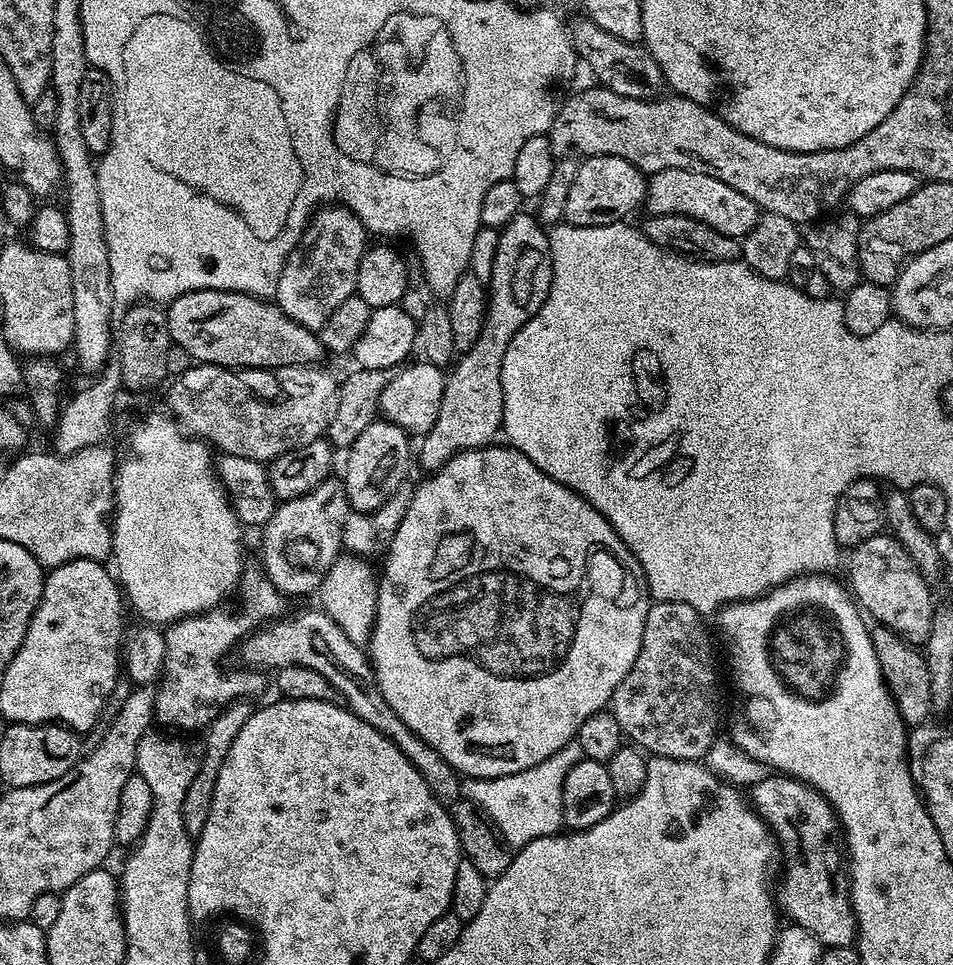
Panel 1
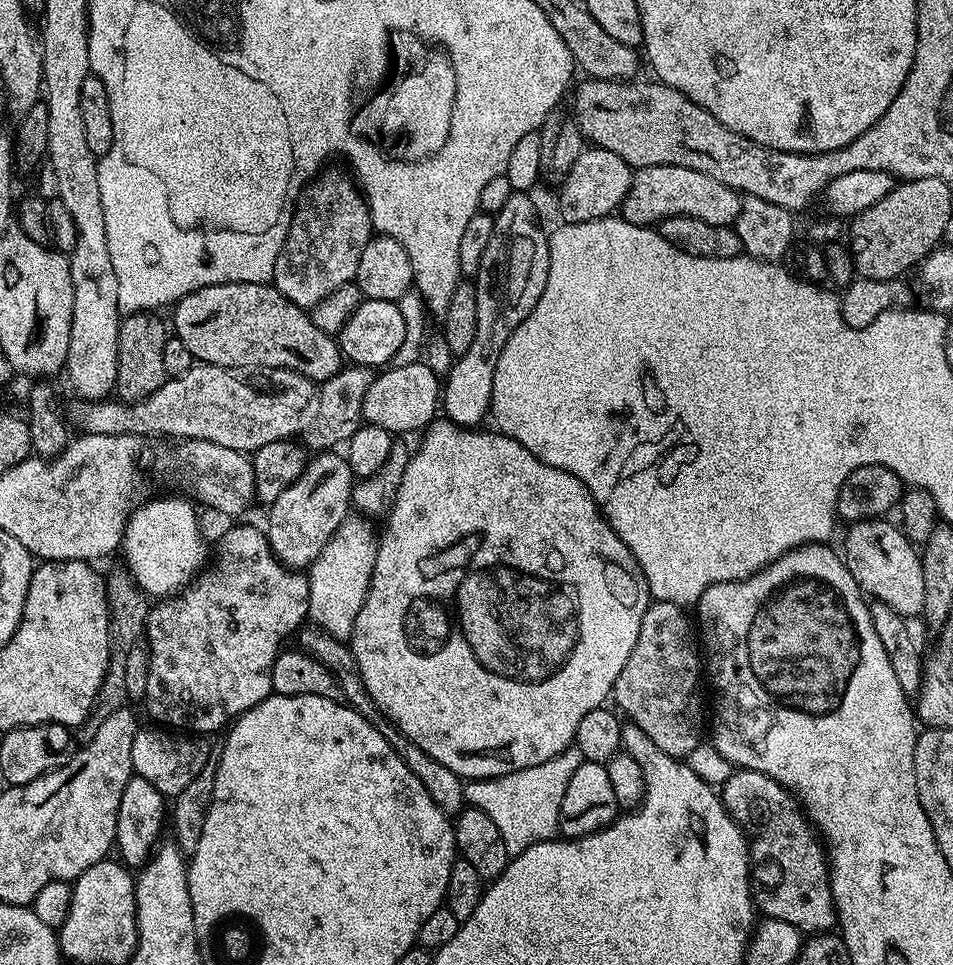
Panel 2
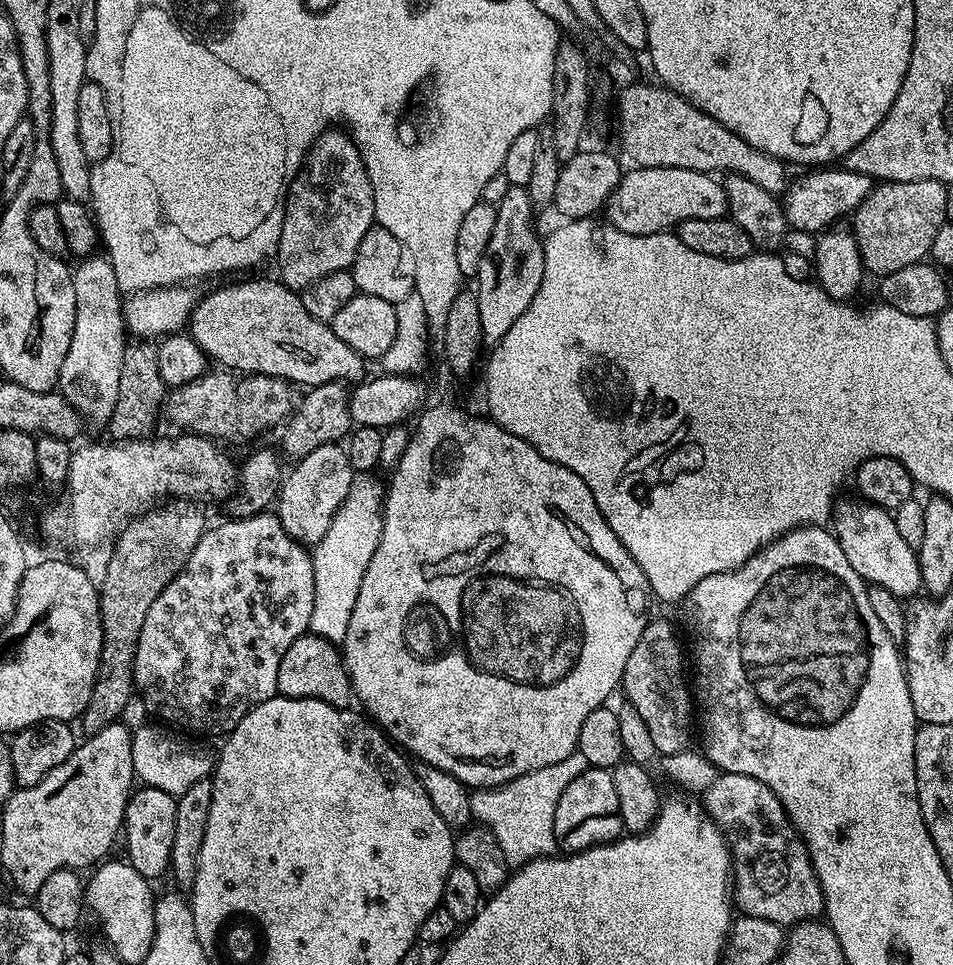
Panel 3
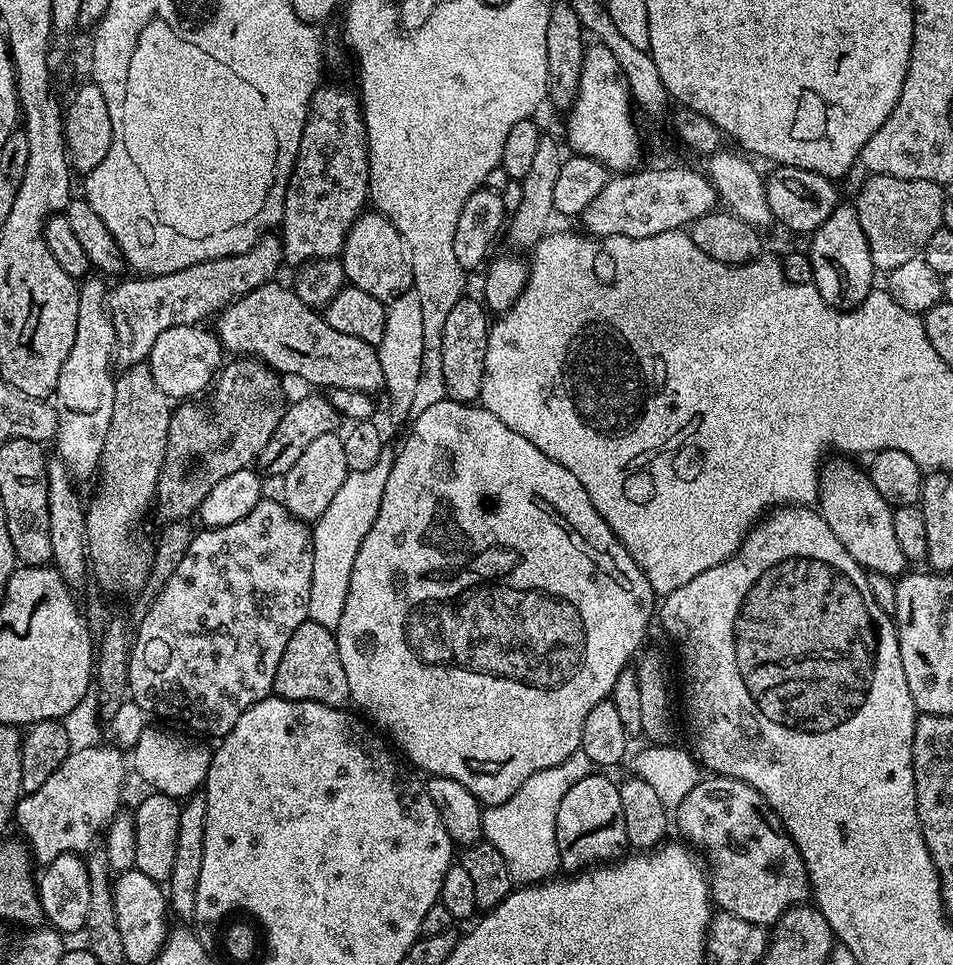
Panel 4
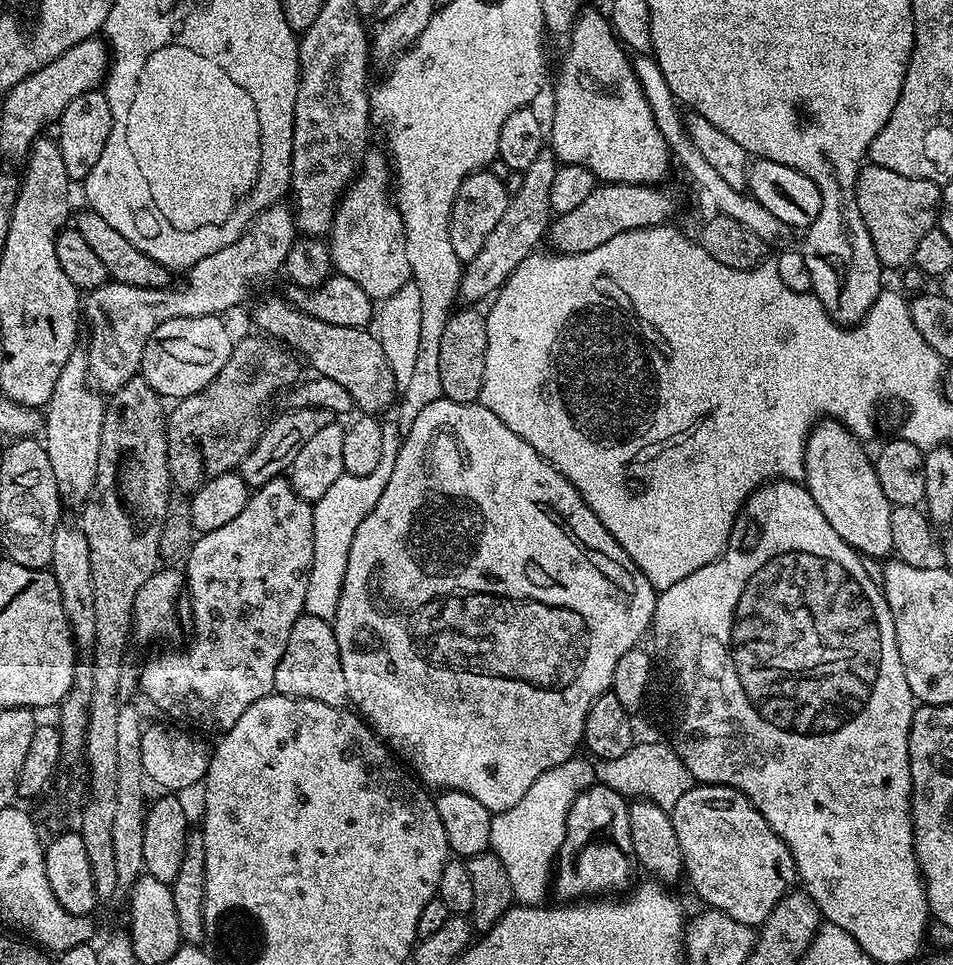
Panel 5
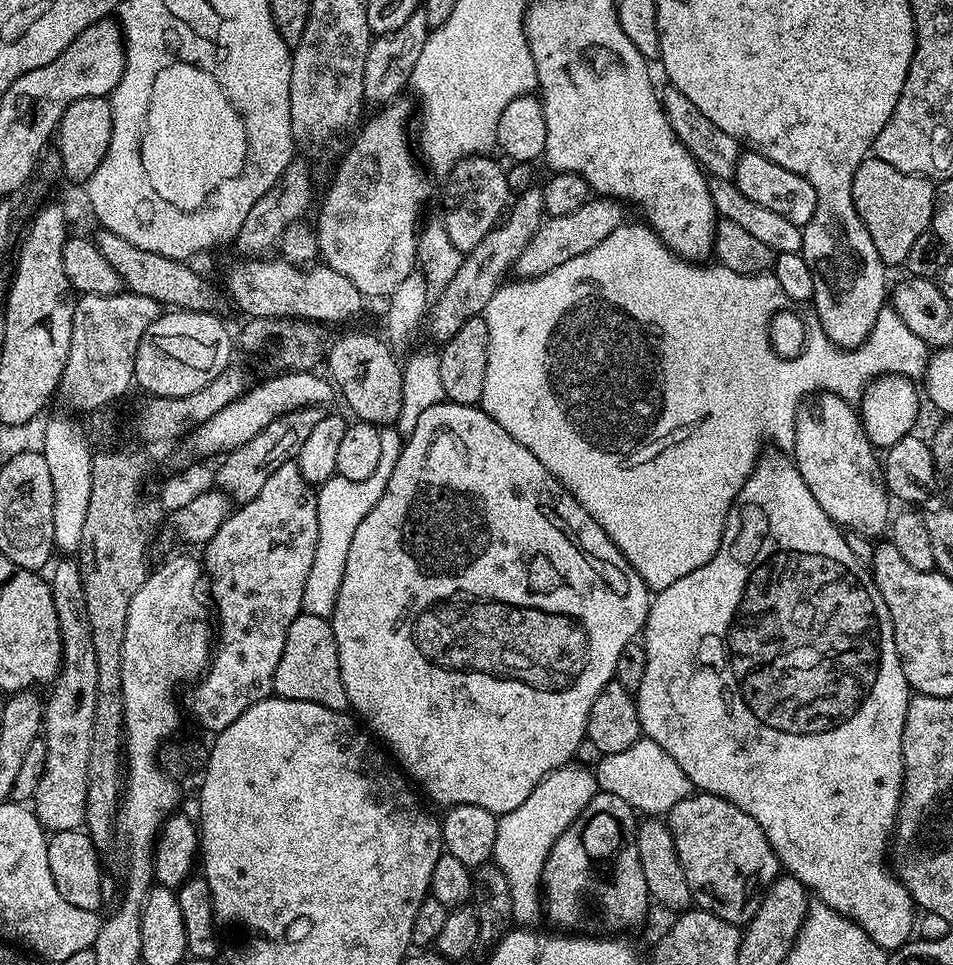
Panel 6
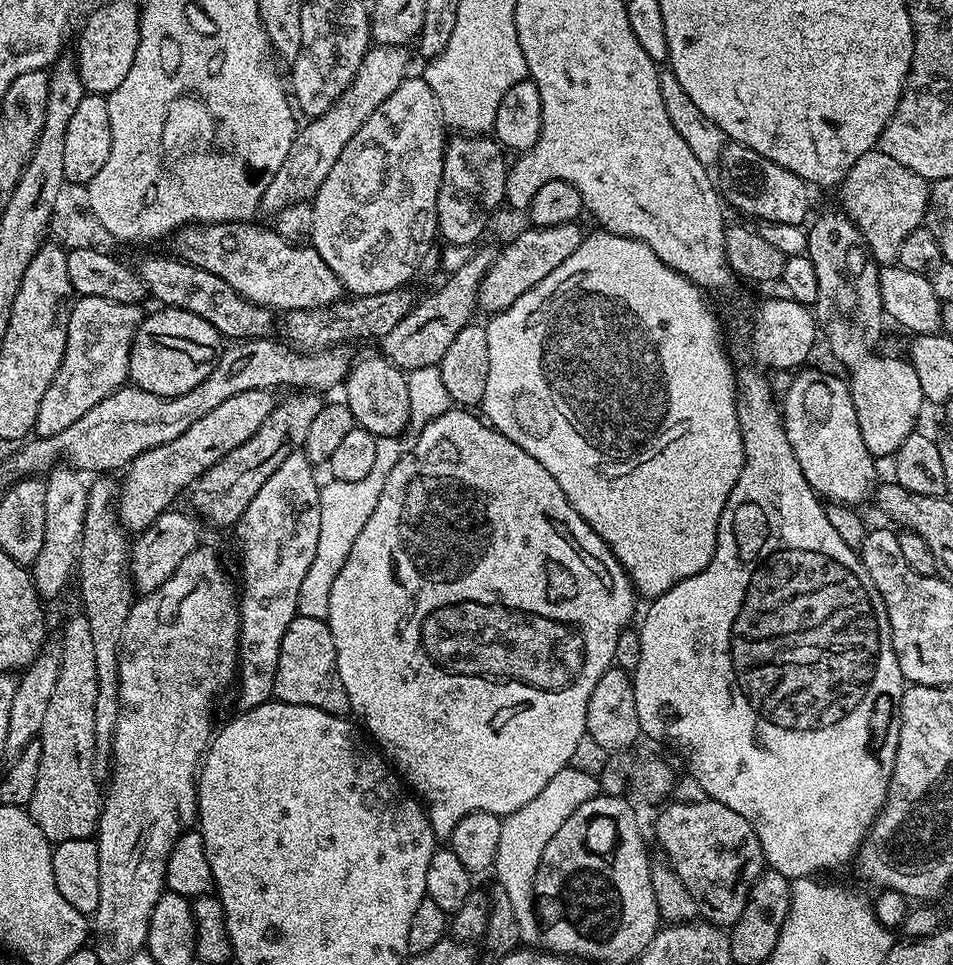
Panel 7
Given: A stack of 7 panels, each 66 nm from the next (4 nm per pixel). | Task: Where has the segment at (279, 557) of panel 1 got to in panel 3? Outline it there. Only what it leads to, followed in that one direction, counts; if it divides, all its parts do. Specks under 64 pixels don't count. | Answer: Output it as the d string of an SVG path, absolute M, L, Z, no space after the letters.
M339 443L318 446L318 450L310 450L310 454L306 454L300 460L295 461L291 467L292 473L289 476L287 473L283 477L278 499L274 504L274 512L275 515L280 517L286 534L293 536L299 544L313 546L326 534L326 530L334 521L335 512L345 502L347 495L350 494L354 469L347 451Z

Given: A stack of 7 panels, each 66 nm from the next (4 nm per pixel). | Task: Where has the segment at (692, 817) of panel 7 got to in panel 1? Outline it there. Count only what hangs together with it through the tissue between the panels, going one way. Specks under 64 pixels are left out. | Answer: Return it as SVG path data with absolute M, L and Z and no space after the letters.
M769 774L757 784L751 785L750 803L760 819L768 826L777 845L788 848L792 856L804 856L804 864L788 864L784 868L784 877L779 880L774 896L781 913L788 915L791 923L802 926L814 934L821 946L828 948L850 948L856 939L856 916L852 912L849 893L832 880L832 876L841 875L842 864L832 860L828 864L828 843L838 836L836 811L818 790L809 788L793 776Z

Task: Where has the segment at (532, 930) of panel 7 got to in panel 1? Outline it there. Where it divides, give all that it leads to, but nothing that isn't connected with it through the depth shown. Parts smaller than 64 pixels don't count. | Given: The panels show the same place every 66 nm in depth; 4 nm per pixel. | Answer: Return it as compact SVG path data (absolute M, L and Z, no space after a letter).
M572 740L543 762L518 771L517 774L488 780L463 777L460 794L463 799L474 802L491 818L492 825L499 830L500 837L508 843L509 849L519 850L543 836L557 835L564 828L562 786L569 770L584 757L581 744Z

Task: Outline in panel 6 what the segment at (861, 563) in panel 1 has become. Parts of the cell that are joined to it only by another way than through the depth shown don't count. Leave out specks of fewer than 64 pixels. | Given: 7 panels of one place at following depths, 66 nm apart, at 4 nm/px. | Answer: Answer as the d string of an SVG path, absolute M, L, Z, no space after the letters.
M821 392L801 407L796 416L794 459L802 482L814 494L814 502L836 525L869 538L885 535L890 524L890 496L884 486L882 464L877 449L866 438L857 409L849 401Z

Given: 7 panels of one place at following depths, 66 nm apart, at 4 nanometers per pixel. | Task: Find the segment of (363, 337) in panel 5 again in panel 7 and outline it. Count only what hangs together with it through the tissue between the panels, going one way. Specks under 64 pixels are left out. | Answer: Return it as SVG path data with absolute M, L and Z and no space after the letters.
M383 355L357 359L348 378L342 385L343 399L352 411L352 419L359 427L370 434L379 436L403 437L410 422L410 401L407 390L407 375L394 367Z

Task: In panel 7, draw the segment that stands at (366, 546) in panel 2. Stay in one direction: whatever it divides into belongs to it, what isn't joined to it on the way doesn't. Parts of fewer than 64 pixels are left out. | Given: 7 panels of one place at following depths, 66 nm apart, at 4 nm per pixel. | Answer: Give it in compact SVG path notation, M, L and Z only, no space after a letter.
M379 436L375 445L377 455L372 469L365 478L359 479L358 482L330 480L321 487L319 505L322 507L322 519L317 552L314 554L313 561L310 562L310 570L306 570L302 590L298 590L296 607L297 613L306 618L327 620L330 610L330 590L334 587L334 578L338 578L338 570L346 566L346 558L350 554L350 546L354 546L354 538L362 534L362 526L366 526L366 522L374 512L386 478L404 453L403 443L395 436Z

